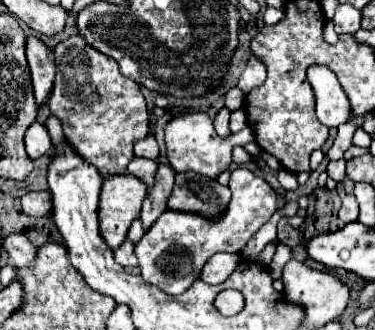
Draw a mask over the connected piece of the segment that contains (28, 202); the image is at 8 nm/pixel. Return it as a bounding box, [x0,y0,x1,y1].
[22,192,52,218]

